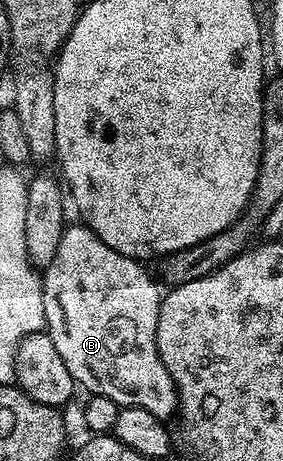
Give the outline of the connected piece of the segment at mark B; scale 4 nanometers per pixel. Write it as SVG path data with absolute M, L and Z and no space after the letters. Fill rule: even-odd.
M84 225L76 226L66 226L63 237L59 241L59 247L55 249L55 257L51 257L51 261L43 269L41 284L43 285L45 331L51 337L59 357L63 357L63 365L67 365L67 373L71 373L74 384L78 388L86 387L86 392L89 395L111 397L111 401L115 401L120 408L138 407L139 409L147 409L147 413L155 413L155 417L166 421L172 420L172 415L174 418L178 414L177 390L171 381L171 373L167 373L167 369L159 357L159 349L157 348L157 318L159 317L159 309L163 298L162 288L157 288L156 281L145 272L146 264L144 262L127 257L123 253L115 253L115 249L111 249L111 245L103 245L103 241L99 241L95 237L95 233L91 228Z

